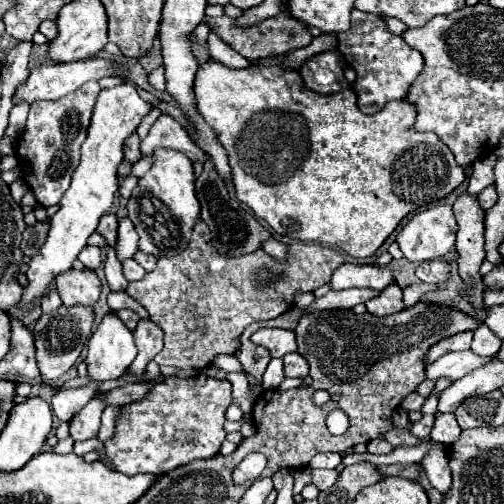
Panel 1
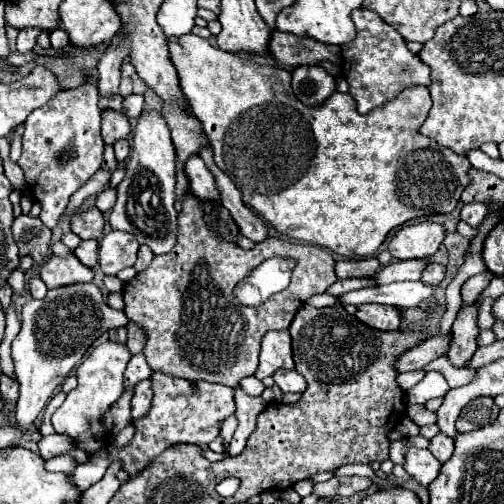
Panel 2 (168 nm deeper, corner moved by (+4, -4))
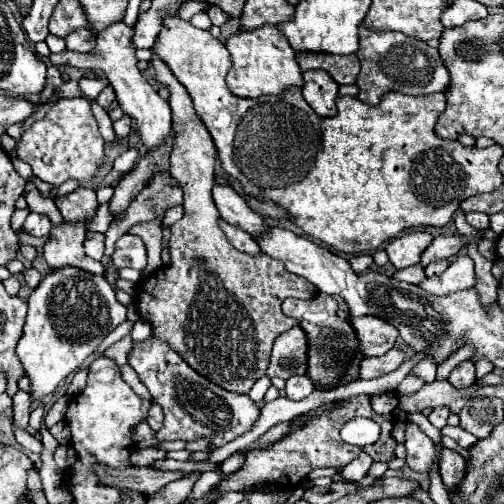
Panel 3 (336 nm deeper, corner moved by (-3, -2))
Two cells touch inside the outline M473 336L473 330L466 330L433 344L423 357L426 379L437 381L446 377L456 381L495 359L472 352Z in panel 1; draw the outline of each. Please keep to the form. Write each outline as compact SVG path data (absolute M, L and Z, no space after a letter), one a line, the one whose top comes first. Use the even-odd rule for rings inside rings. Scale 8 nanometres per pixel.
M466 330L453 334L448 338L444 338L433 344L432 347L424 354L423 361L424 365L435 363L436 360L444 355L448 355L450 352L471 350L471 344L473 341L474 331Z
M472 349L450 352L436 360L435 363L428 364L425 367L425 376L426 379L433 381L441 377L456 381L472 370L488 364L492 359L495 359L495 356L478 356L472 352Z

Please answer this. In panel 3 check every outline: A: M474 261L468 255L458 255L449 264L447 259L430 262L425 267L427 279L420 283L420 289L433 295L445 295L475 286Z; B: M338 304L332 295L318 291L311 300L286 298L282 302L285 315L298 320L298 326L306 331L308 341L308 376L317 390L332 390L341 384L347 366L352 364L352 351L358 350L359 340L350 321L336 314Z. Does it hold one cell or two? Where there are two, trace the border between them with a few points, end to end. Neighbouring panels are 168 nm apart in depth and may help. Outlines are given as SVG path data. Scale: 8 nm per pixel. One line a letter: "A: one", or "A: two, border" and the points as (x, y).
A: two, border (449, 264), (438, 275), (427, 277)
B: one

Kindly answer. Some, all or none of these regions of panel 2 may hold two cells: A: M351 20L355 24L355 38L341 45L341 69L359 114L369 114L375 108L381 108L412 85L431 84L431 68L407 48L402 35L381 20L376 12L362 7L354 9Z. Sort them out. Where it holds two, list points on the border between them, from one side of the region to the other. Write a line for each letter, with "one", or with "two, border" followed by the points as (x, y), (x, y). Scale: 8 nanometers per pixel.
A: one

